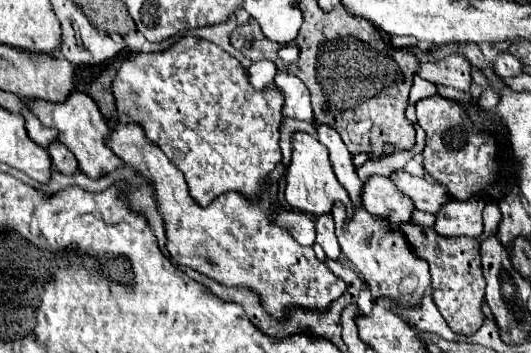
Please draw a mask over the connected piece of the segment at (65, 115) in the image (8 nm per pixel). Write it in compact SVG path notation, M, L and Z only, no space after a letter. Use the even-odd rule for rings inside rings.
M75 92L75 96L71 96L71 100L65 100L63 104L47 104L45 100L25 100L25 104L27 108L31 108L31 112L35 112L35 116L41 118L41 124L55 126L59 130L59 140L75 154L81 172L85 172L89 178L99 178L123 166L123 160L119 160L107 146L109 128L91 96Z

